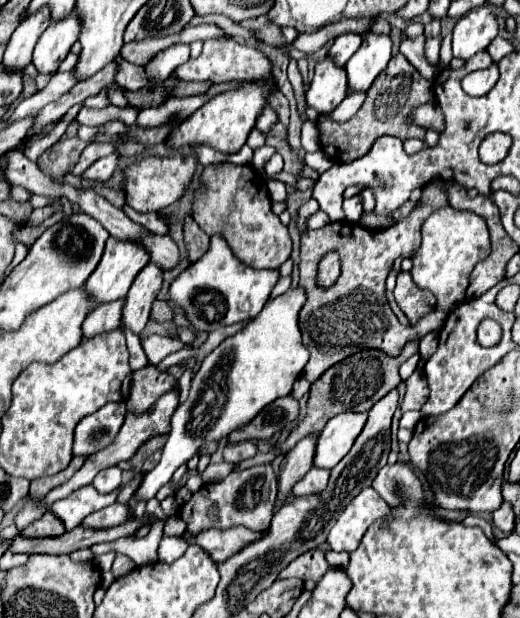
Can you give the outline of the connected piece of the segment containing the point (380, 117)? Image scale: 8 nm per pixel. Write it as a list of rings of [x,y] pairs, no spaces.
[[[396,54],[396,56],[392,56],[386,70],[382,70],[378,74],[374,84],[366,92],[366,100],[364,100],[362,108],[356,112],[356,116],[352,116],[348,122],[342,122],[342,124],[332,122],[330,116],[326,116],[326,114],[318,116],[322,150],[334,162],[352,162],[352,160],[364,156],[372,148],[374,140],[382,134],[394,134],[394,136],[400,136],[402,140],[424,138],[424,128],[412,124],[410,116],[418,106],[430,102],[432,98],[434,98],[432,82],[424,80],[402,54]]]

